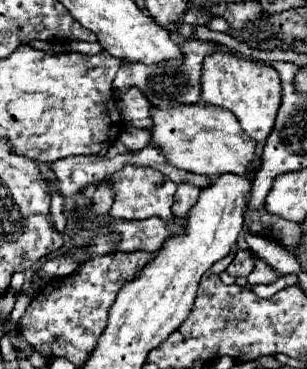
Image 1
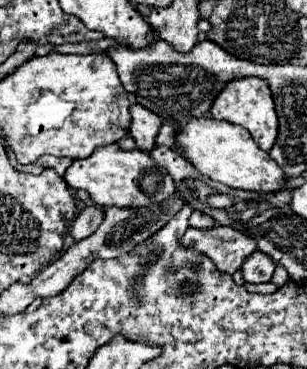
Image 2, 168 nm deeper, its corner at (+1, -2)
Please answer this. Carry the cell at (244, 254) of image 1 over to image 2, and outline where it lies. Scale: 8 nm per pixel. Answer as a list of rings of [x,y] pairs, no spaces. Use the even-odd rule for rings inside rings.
[[[254,251],[242,263],[240,271],[242,271],[244,281],[248,281],[248,283],[266,283],[266,281],[270,281],[274,267],[276,267],[276,263],[272,263],[272,259],[268,259],[268,255],[264,255],[262,251]]]

